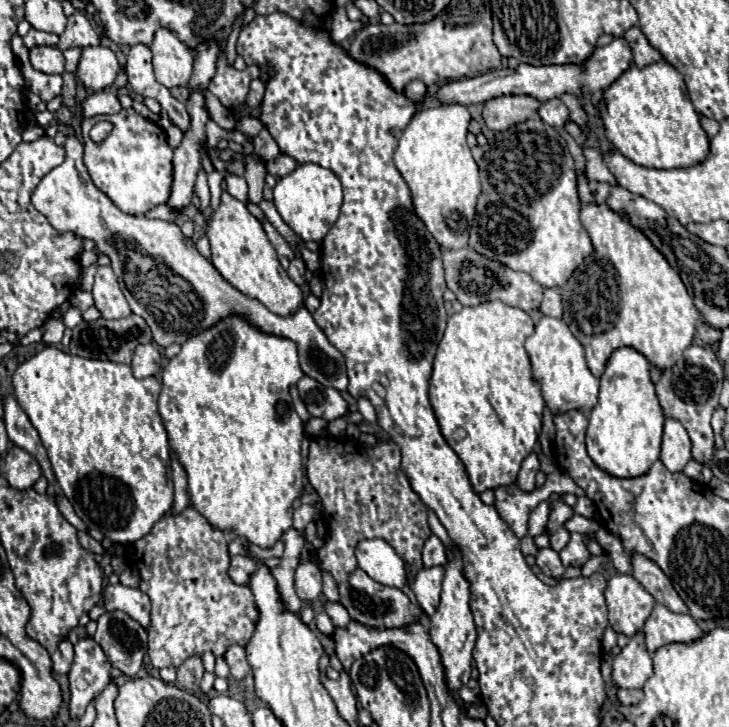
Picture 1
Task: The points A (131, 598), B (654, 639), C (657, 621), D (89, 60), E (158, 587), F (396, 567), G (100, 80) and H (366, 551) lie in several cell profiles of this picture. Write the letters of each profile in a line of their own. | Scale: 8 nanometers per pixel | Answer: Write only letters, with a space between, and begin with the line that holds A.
A
B C
D G
E
F H

